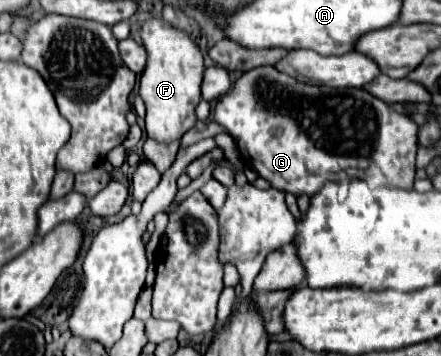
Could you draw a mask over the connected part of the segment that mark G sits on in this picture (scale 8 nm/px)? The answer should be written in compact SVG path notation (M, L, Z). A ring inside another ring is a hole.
M259 66L259 68L253 68L253 70L245 72L243 78L239 78L235 82L233 90L219 98L219 102L217 102L215 110L213 110L213 120L219 122L219 124L223 124L231 132L231 136L233 136L233 140L235 140L235 144L237 144L243 160L245 160L245 164L249 164L251 168L255 168L259 172L259 176L265 178L269 184L273 184L273 188L277 188L277 190L291 192L295 196L305 194L305 196L311 198L311 196L315 196L323 188L325 182L335 182L339 186L347 186L347 182L351 182L351 178L365 180L367 184L373 184L373 186L395 186L395 188L403 188L403 190L413 190L415 154L417 154L417 124L411 122L407 116L395 112L393 108L389 108L385 102L381 102L379 98L371 96L363 88L327 88L327 86L305 84L305 82L299 82L299 80L287 76L287 74L277 72L273 66ZM259 76L269 76L269 104L267 104L267 82L263 86Z

